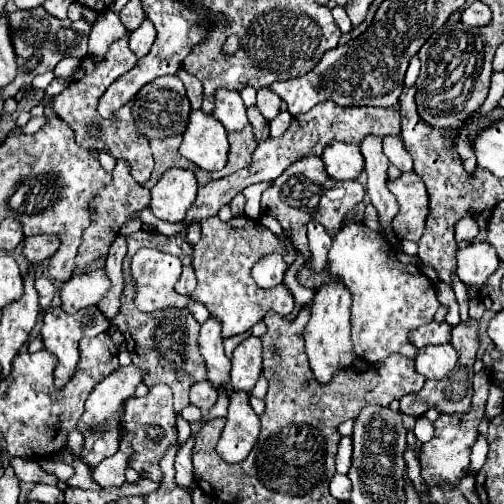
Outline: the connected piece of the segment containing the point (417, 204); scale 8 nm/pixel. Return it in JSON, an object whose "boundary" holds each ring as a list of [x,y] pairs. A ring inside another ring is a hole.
{"boundary":[[[402,173],[400,179],[388,183],[392,195],[398,201],[398,213],[392,221],[402,239],[418,241],[426,227],[430,209],[428,191],[416,173]]]}

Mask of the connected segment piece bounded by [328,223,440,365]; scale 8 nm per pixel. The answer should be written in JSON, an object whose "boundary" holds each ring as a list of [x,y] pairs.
{"boundary":[[[350,223],[338,231],[332,239],[328,261],[330,273],[352,291],[352,343],[356,355],[370,365],[382,363],[392,353],[416,359],[418,349],[410,341],[410,333],[432,323],[440,307],[436,287],[420,267],[402,263],[390,251],[384,235],[364,223]]]}

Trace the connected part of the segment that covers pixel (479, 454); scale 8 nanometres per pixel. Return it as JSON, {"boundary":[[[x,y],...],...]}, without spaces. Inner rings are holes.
{"boundary":[[[478,437],[478,441],[472,447],[472,463],[470,463],[470,473],[476,473],[478,467],[482,467],[482,461],[486,461],[488,455],[488,441],[484,437]]]}

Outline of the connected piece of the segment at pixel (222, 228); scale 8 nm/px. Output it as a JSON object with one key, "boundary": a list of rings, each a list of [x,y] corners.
{"boundary":[[[212,217],[212,219],[202,219],[200,223],[202,223],[202,239],[194,245],[194,253],[192,253],[192,265],[196,269],[198,287],[189,296],[176,292],[174,295],[176,303],[170,308],[187,308],[190,299],[202,301],[212,317],[222,319],[224,337],[246,333],[258,321],[262,321],[266,311],[270,309],[282,315],[294,311],[294,298],[283,284],[260,289],[250,275],[254,261],[260,261],[270,253],[280,253],[280,255],[286,253],[284,243],[280,243],[270,229],[266,229],[260,221],[250,217],[232,217],[226,223],[220,221],[218,217]]]}

